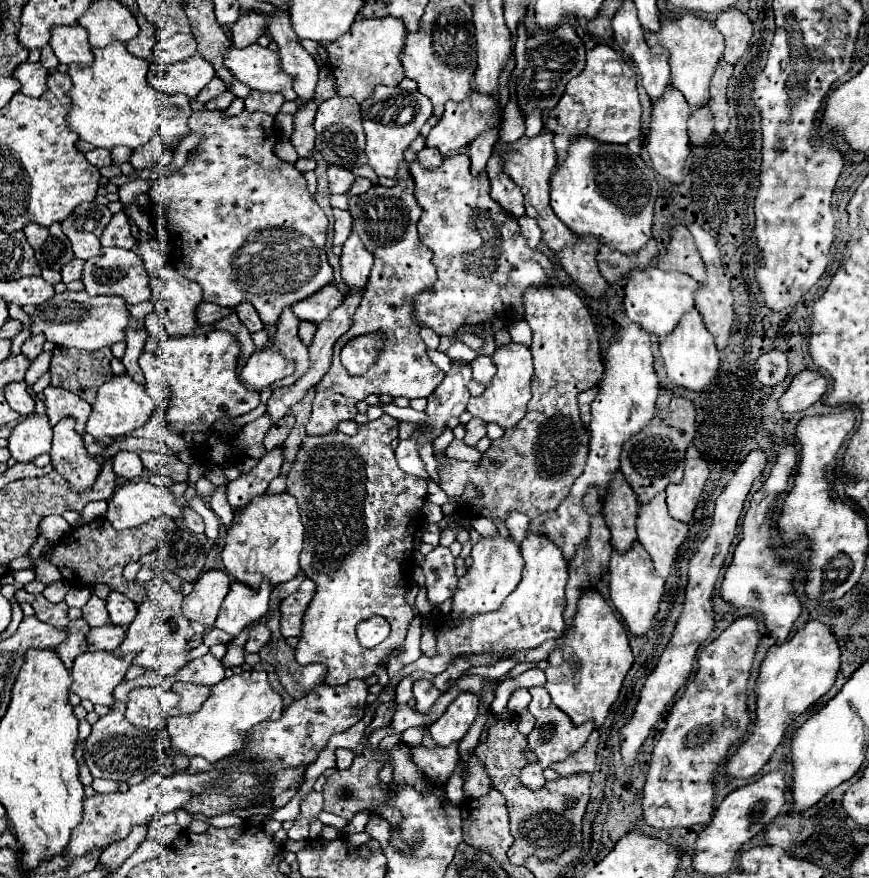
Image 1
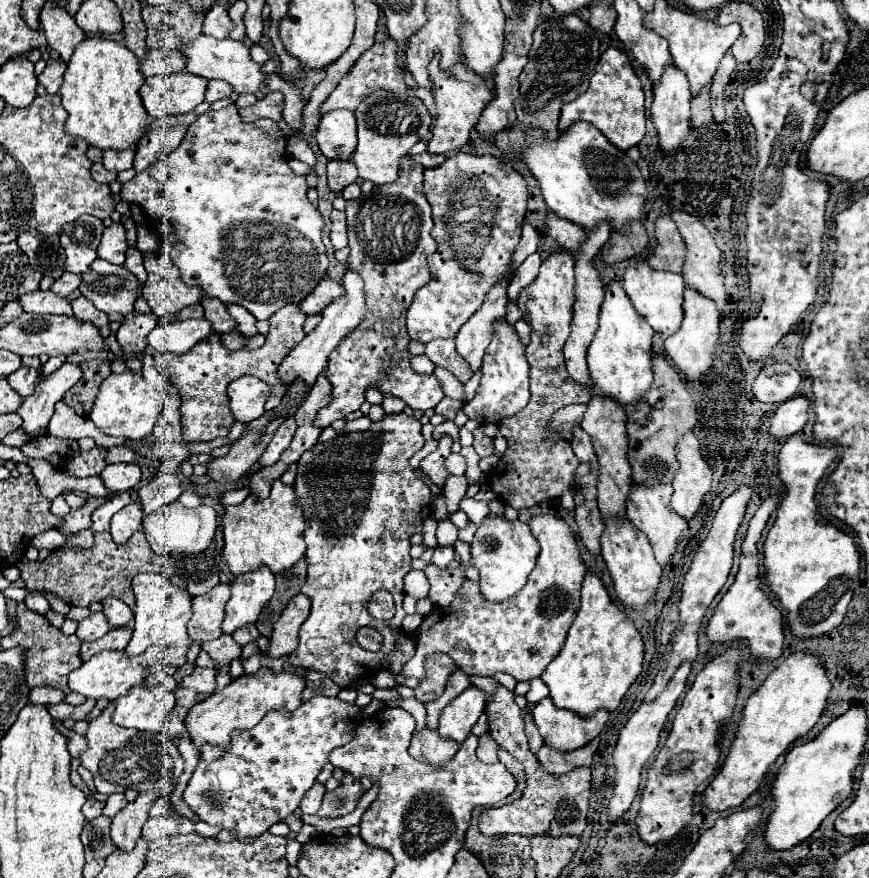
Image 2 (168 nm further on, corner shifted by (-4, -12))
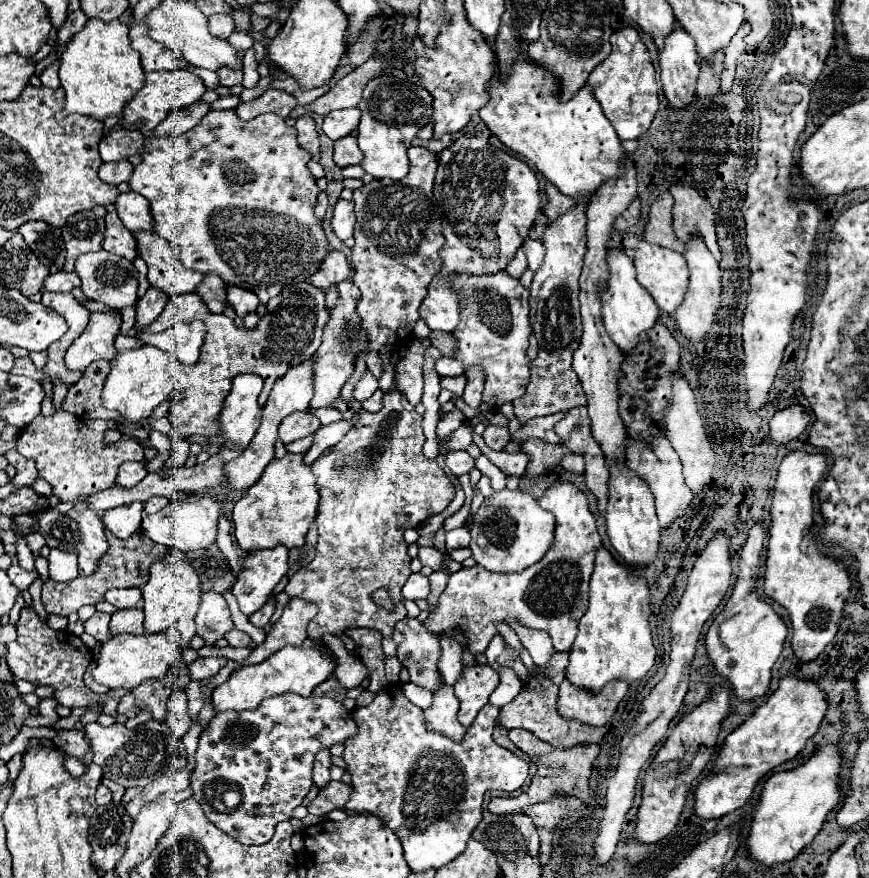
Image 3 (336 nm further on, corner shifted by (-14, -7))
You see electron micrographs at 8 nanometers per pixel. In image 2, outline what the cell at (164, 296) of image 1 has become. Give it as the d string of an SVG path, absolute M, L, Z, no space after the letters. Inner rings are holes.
M147 252L143 254L143 264L147 270L143 296L159 318L173 322L179 310L201 300L201 288L183 284L177 268L171 264L171 258L167 254Z

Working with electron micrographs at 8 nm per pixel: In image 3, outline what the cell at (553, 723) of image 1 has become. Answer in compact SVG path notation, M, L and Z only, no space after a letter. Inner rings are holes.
M567 679L559 687L557 711L567 721L581 721L593 727L603 727L615 713L619 701L627 693L627 683L609 683L599 695L587 695L587 691L575 691Z

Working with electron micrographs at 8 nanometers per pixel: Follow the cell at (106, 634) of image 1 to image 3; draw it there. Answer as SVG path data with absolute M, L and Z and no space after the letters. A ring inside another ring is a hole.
M131 609L131 611L115 611L111 625L109 625L111 637L129 633L129 635L141 635L143 633L143 611Z

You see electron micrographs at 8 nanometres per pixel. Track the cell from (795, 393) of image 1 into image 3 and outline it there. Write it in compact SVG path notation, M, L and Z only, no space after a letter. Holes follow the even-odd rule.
M801 403L787 405L785 409L777 411L769 421L771 439L777 443L789 443L805 431L809 421L811 421L811 413Z

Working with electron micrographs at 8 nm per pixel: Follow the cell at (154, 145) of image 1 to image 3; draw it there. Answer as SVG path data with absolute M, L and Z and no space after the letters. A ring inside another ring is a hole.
M193 103L191 107L183 107L173 111L165 121L161 121L151 135L155 137L169 137L169 135L183 135L187 133L191 127L195 127L205 115L209 113L209 105L207 103Z

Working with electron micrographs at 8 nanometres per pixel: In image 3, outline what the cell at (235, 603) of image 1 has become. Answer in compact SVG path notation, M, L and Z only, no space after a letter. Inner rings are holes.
M285 547L253 551L251 555L247 555L243 571L233 585L233 593L237 597L241 613L251 615L259 611L267 603L275 585L287 573L287 569Z

